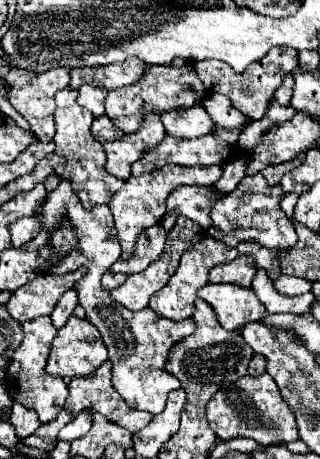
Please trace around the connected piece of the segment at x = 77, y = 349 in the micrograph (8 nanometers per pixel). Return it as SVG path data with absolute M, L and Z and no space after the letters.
M71 315L69 321L57 331L55 339L51 341L51 353L49 353L45 371L49 375L59 375L59 377L91 375L91 371L101 367L105 361L107 361L107 347L103 343L99 331L87 319L79 319L79 317Z

